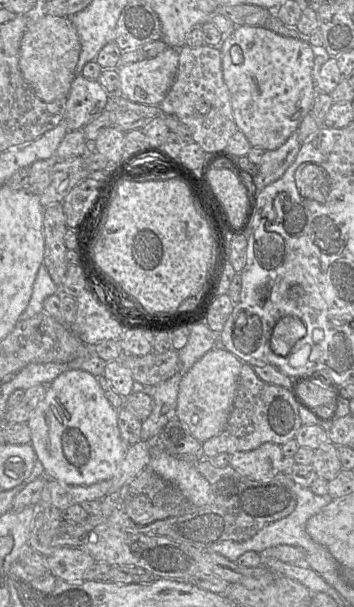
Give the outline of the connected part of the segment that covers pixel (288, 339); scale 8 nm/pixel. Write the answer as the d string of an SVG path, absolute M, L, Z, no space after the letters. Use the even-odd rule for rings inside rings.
M284 316L274 326L270 349L278 356L286 356L294 344L306 335L306 326L296 316Z

